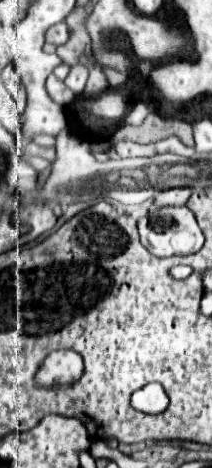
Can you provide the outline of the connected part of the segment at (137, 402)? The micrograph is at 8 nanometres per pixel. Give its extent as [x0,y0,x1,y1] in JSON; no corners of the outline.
[132,383,169,413]

